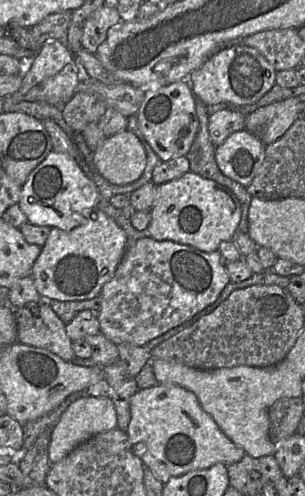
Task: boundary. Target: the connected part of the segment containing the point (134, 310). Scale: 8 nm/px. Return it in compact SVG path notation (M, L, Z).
M151 237L137 240L126 249L114 276L101 289L101 307L98 313L100 333L115 345L147 344L215 302L231 282L226 266L219 250L206 253L189 245L170 240L157 241Z

